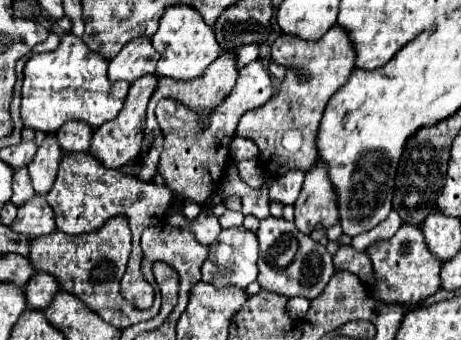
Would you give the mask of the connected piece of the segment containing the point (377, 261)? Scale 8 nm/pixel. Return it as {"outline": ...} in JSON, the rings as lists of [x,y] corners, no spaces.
{"outline":[[[400,225],[396,235],[388,241],[376,241],[368,247],[374,271],[376,285],[372,289],[374,297],[384,303],[400,305],[418,305],[428,295],[434,295],[440,289],[440,267],[442,263],[426,249],[426,239],[422,237],[422,227]]]}

